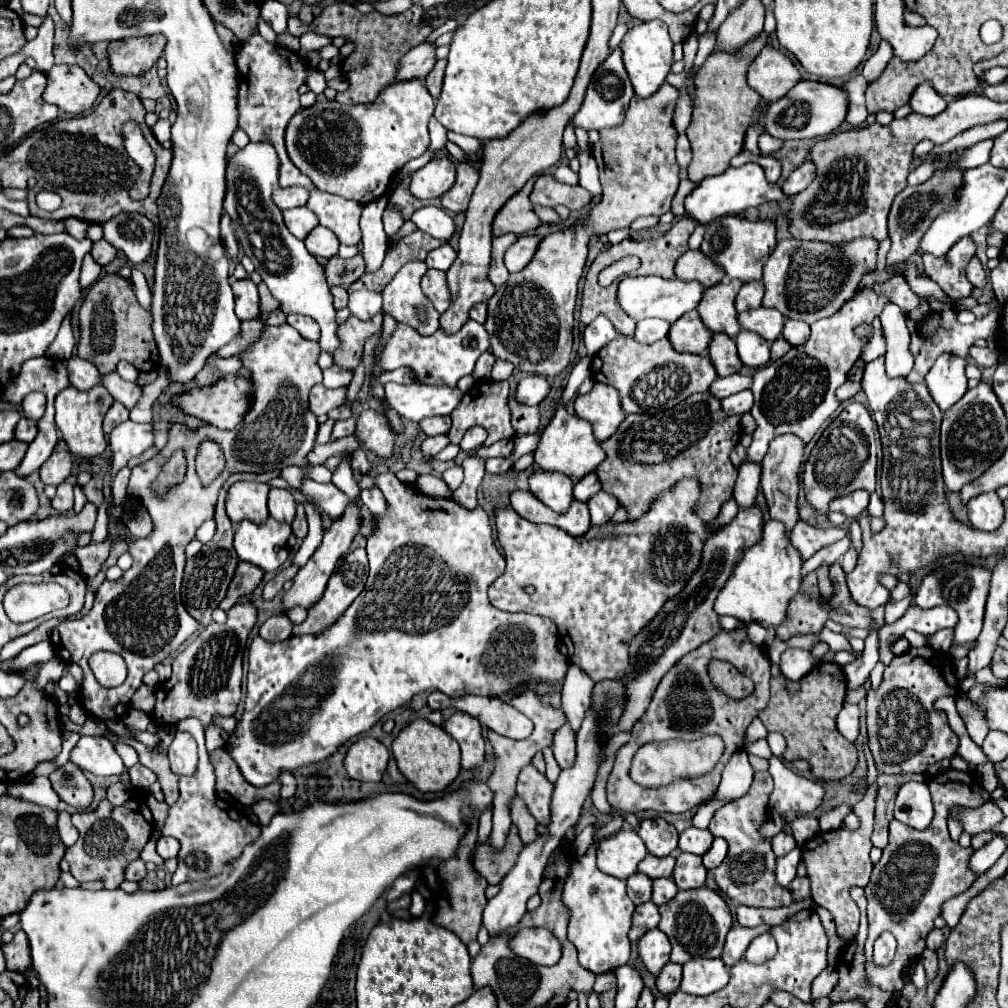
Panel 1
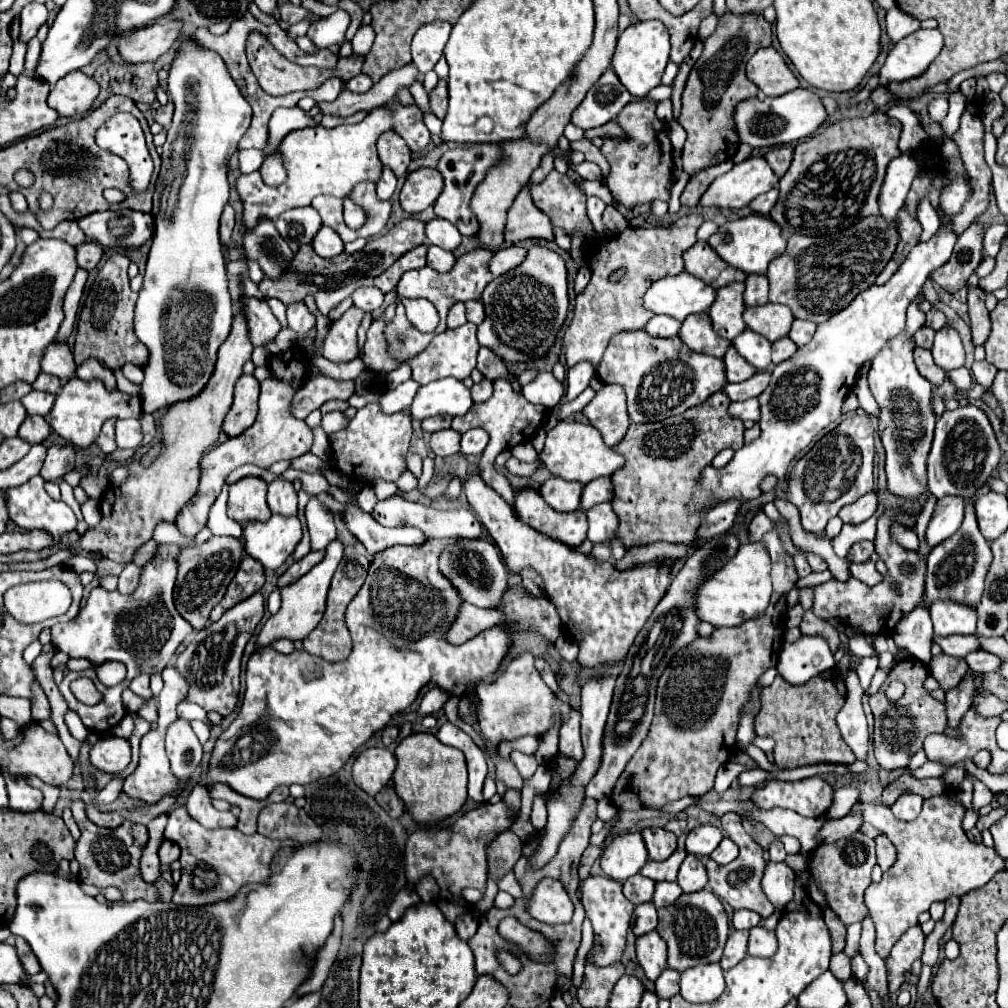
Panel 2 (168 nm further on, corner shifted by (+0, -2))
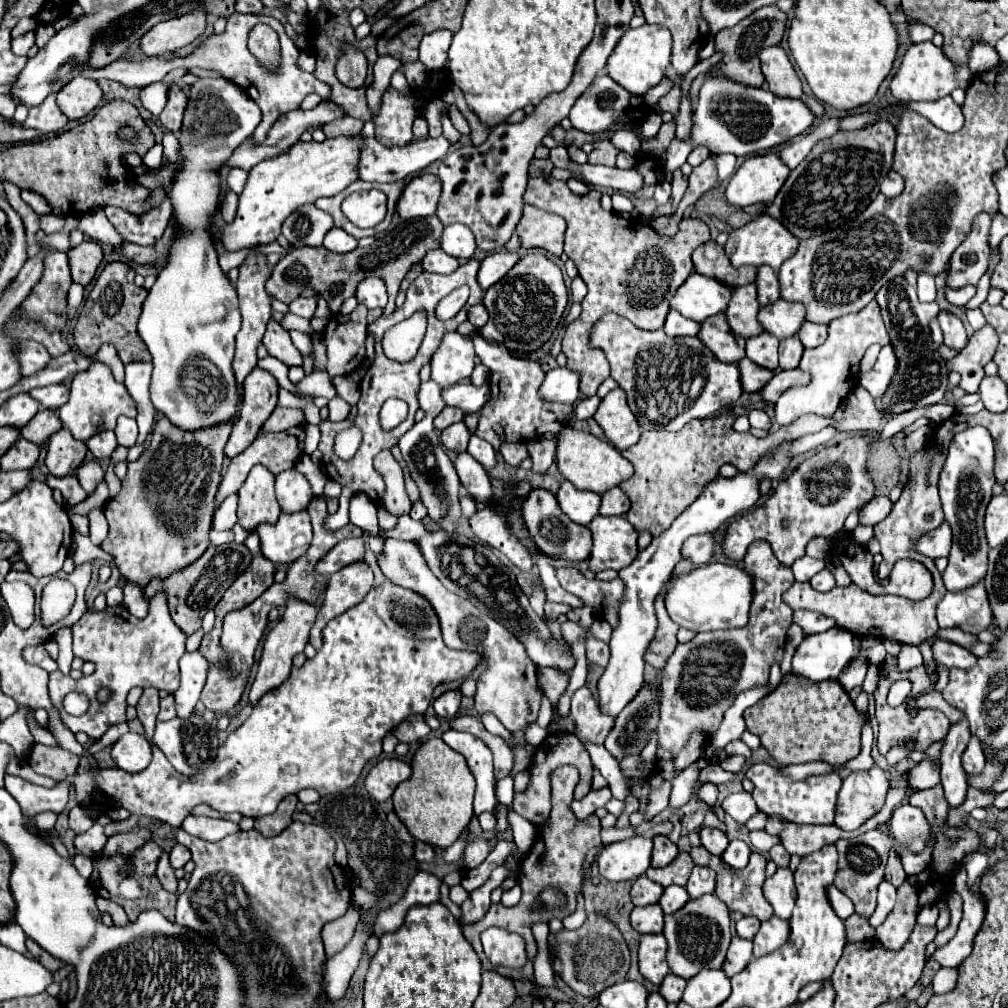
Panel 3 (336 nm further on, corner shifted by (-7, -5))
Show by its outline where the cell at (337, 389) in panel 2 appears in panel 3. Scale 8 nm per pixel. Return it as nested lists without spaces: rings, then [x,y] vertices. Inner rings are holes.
[[[277,406],[261,430],[263,432],[281,432],[281,430],[289,430],[293,426],[305,426],[305,422],[307,420],[305,420],[303,410]]]

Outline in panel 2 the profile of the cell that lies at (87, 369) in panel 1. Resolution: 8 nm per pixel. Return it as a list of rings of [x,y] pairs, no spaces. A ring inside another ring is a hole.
[[[50,343],[44,349],[42,361],[40,361],[40,369],[44,373],[50,373],[50,375],[60,377],[62,381],[72,379],[74,377],[76,363],[72,359],[72,351],[68,349],[68,345],[66,343]]]

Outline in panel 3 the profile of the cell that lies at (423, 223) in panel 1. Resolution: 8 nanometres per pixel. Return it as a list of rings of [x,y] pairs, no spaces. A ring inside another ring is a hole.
[[[449,224],[441,234],[441,248],[457,260],[469,260],[475,252],[475,238],[463,224]]]

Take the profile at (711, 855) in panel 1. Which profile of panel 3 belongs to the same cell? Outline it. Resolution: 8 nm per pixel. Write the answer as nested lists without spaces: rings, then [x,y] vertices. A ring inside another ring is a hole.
[[[731,840],[721,858],[723,858],[725,864],[729,864],[731,868],[745,868],[745,866],[747,866],[747,860],[749,860],[749,854],[751,854],[751,850],[749,850],[749,846],[747,846],[745,842],[741,842],[741,840]]]

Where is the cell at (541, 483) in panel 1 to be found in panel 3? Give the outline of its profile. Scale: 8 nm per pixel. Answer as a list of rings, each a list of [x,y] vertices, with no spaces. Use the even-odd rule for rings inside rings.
[[[563,482],[557,492],[557,502],[573,522],[587,526],[593,520],[593,516],[597,516],[601,494],[591,494],[589,490],[575,490],[571,482]]]

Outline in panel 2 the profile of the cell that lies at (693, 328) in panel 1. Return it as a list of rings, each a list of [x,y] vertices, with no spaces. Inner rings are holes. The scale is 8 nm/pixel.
[[[708,313],[688,315],[688,319],[682,323],[680,339],[684,339],[684,343],[692,351],[700,351],[712,357],[722,357],[724,351],[728,351],[728,347],[732,345],[728,339],[722,339],[714,333]]]

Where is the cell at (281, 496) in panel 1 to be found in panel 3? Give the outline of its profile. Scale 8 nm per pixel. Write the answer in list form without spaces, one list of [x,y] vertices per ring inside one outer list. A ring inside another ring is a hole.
[[[295,468],[285,470],[277,476],[275,492],[277,492],[277,502],[279,502],[281,510],[287,514],[305,510],[307,502],[313,498],[307,478],[301,472],[297,472]]]

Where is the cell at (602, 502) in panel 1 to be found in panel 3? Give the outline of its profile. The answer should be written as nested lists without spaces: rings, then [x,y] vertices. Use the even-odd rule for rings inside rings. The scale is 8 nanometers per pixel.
[[[595,516],[589,530],[593,532],[593,550],[589,556],[589,568],[593,572],[601,572],[607,568],[621,570],[637,558],[637,532],[625,516]]]

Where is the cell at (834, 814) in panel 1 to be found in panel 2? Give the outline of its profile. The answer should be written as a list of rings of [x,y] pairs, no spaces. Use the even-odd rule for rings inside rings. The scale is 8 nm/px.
[[[952,791],[926,799],[922,813],[914,821],[896,819],[884,805],[858,803],[852,807],[852,811],[864,811],[864,821],[884,831],[898,849],[894,867],[884,873],[880,883],[872,883],[866,889],[866,905],[876,927],[876,953],[882,959],[890,955],[890,949],[908,927],[918,925],[918,915],[928,911],[934,901],[946,901],[952,895],[962,897],[974,887],[986,885],[996,871],[1004,869],[1004,861],[994,849],[972,843],[966,837],[960,823],[964,811],[956,803],[948,803],[948,799],[952,799]]]

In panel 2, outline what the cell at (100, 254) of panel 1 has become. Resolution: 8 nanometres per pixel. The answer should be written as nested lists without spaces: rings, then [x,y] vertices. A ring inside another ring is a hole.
[[[86,241],[80,247],[76,247],[76,263],[80,269],[92,271],[102,257],[102,247],[96,241]]]

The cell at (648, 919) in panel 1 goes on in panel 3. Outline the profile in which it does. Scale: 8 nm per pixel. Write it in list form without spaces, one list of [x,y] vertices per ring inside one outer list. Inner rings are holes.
[[[651,904],[647,908],[633,908],[631,926],[639,934],[657,934],[663,930],[663,910],[659,904]]]

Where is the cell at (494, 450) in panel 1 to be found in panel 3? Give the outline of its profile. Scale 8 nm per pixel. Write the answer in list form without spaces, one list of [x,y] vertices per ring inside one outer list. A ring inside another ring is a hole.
[[[541,438],[541,440],[533,440],[527,444],[527,450],[529,450],[529,458],[533,462],[531,466],[531,472],[533,474],[545,474],[547,468],[553,464],[553,458],[555,458],[555,444],[547,438]]]

